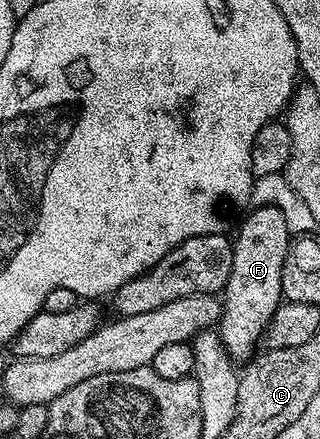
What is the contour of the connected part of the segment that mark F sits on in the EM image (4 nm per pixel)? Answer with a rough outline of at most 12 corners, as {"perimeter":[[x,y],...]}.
{"perimeter":[[255,207],[234,235],[218,324],[248,361],[284,299],[286,217]]}

